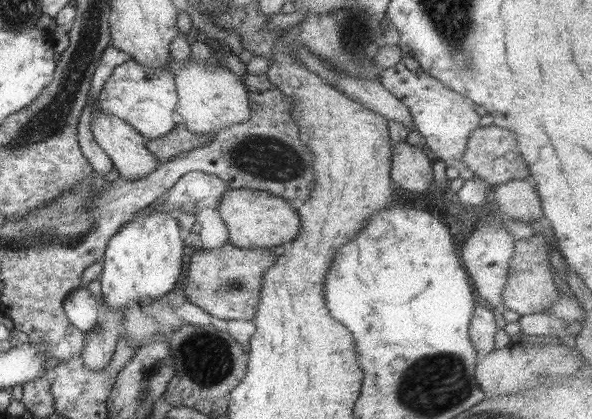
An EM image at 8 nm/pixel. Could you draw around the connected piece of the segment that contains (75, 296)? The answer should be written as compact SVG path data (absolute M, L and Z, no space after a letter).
M85 287L73 290L62 303L67 319L79 330L89 331L96 324L96 297Z

